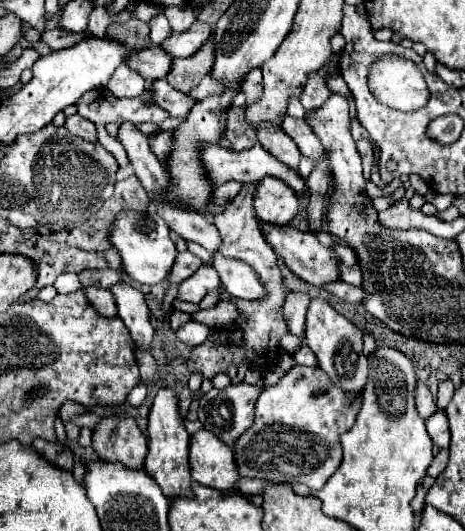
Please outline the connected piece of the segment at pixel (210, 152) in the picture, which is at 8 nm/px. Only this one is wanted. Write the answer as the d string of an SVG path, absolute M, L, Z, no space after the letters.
M208 143L208 145L202 147L202 163L206 165L210 181L214 185L222 185L230 179L244 181L244 183L254 183L254 181L260 181L264 175L272 175L272 177L278 177L278 179L286 181L286 185L290 185L296 193L306 193L308 191L306 181L298 175L298 171L294 171L288 165L284 165L282 161L274 159L260 143L254 143L254 147L244 149L244 151L230 151L230 149L224 149L220 145L210 145Z

